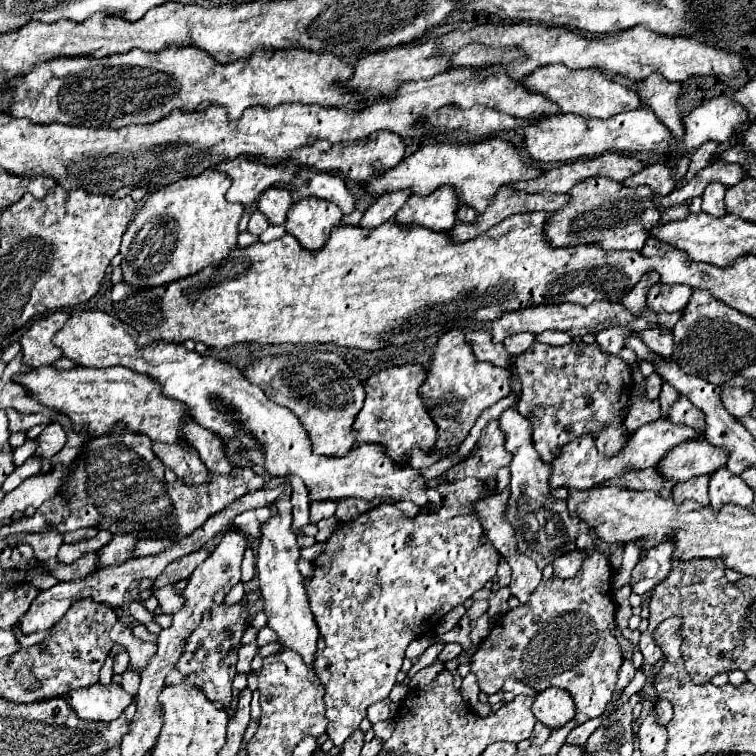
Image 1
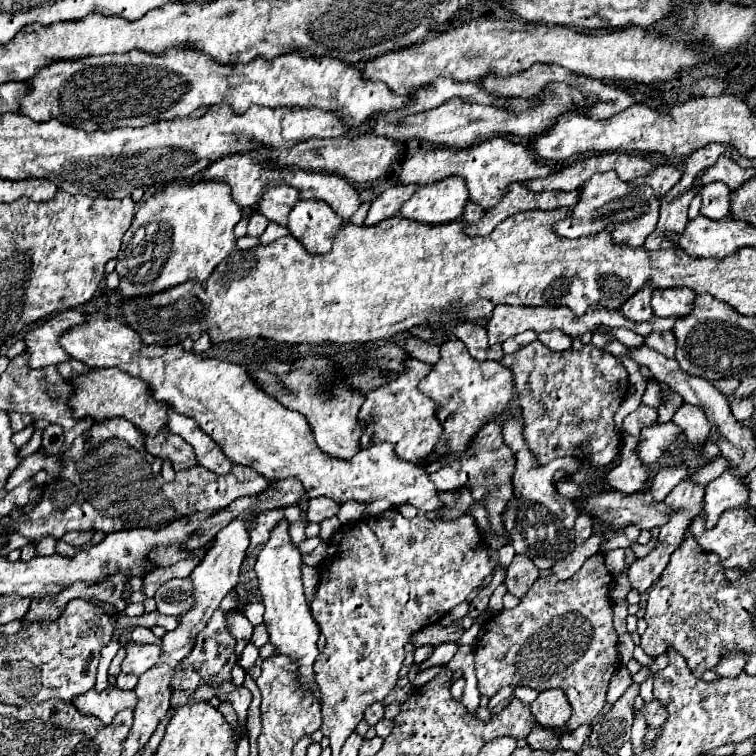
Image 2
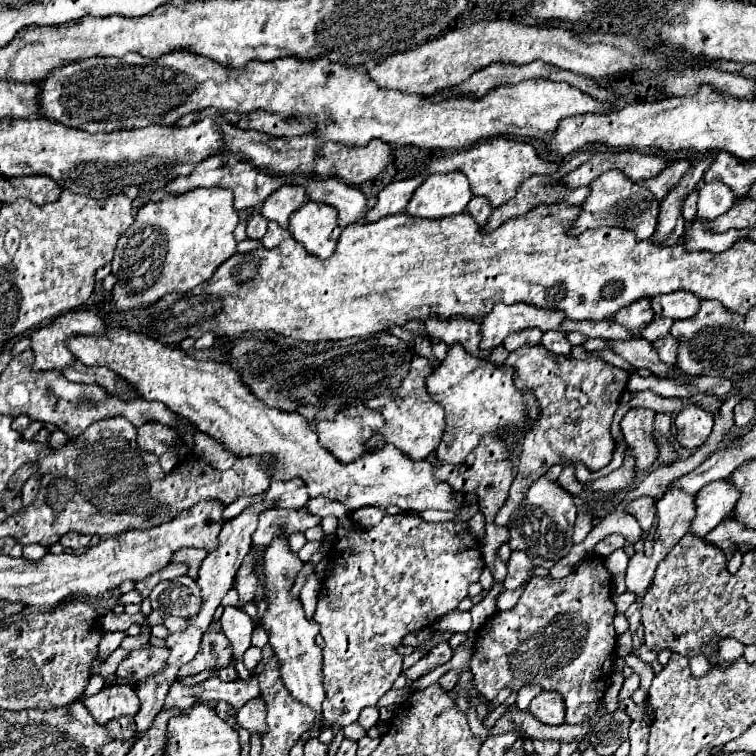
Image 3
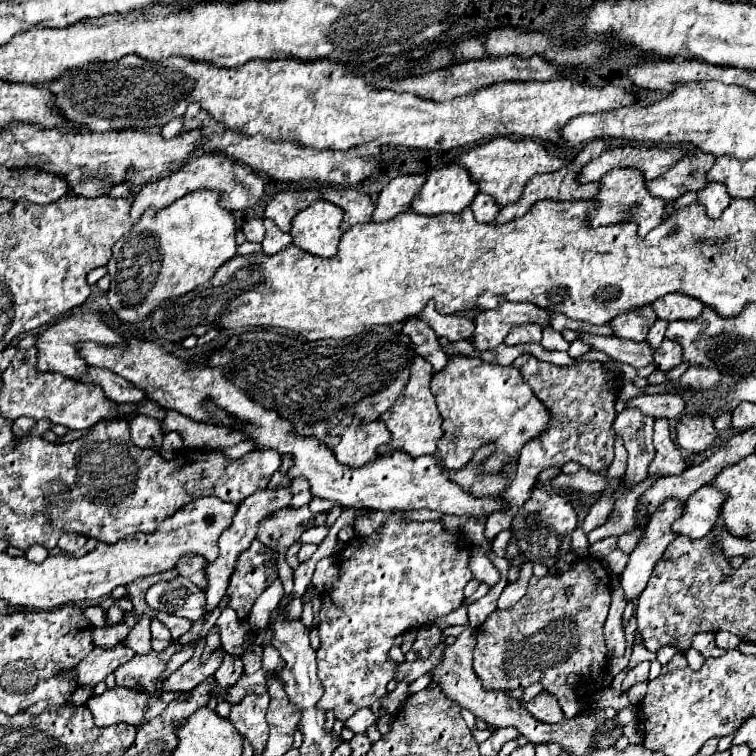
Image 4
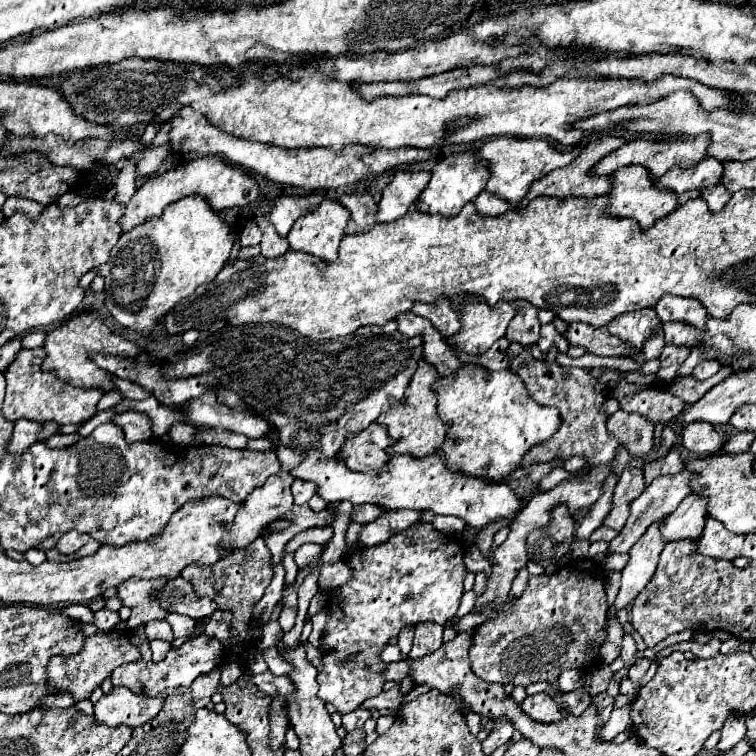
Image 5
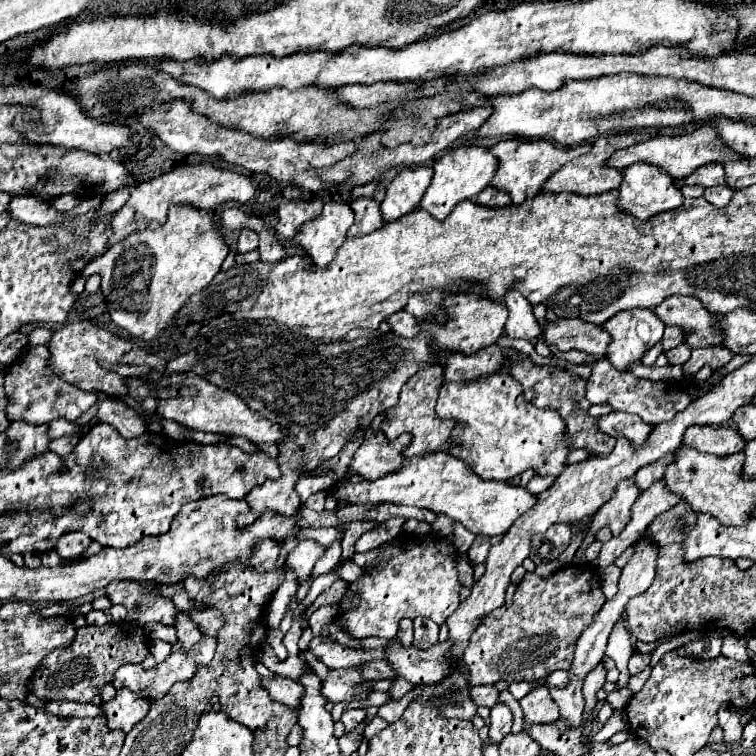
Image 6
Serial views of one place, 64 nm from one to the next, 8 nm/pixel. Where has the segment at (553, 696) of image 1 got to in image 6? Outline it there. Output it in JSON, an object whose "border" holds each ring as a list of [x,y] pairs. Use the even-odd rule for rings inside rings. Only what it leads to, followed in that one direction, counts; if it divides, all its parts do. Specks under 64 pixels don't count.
{"border":[[[536,688],[520,700],[524,724],[552,724],[558,720],[558,706],[548,694],[548,688]]]}

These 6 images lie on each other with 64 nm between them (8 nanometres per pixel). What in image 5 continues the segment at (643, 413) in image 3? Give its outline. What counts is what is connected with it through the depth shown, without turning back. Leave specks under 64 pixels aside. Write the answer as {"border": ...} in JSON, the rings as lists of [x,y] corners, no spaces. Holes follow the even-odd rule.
{"border":[[[618,410],[618,412],[608,416],[606,428],[614,438],[624,442],[626,450],[632,456],[648,454],[652,444],[654,444],[652,442],[654,440],[654,424],[644,420],[644,416]],[[626,470],[612,494],[612,508],[604,518],[604,524],[614,530],[622,530],[630,516],[630,502],[644,492],[646,484],[642,480],[642,470]]]}

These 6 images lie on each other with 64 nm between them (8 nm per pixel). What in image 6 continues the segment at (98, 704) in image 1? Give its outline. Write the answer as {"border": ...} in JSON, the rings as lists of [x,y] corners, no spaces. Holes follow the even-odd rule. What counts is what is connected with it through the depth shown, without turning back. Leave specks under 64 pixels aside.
{"border":[[[124,688],[116,692],[112,702],[102,704],[102,712],[108,720],[110,730],[122,730],[124,734],[128,734],[130,728],[148,714],[148,706],[150,700],[140,698]]]}

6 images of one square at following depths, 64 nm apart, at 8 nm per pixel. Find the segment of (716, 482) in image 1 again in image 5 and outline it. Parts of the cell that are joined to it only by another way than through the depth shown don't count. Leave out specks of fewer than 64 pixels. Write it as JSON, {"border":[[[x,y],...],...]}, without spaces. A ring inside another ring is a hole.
{"border":[[[688,494],[674,512],[670,512],[660,522],[660,536],[664,536],[666,542],[672,540],[684,540],[684,538],[696,538],[700,536],[704,528],[706,518],[706,502],[704,498],[698,498],[694,494]]]}

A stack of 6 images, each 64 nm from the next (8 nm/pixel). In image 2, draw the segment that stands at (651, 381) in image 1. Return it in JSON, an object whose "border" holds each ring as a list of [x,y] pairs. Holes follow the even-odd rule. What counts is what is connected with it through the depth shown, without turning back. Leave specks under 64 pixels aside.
{"border":[[[650,382],[650,384],[646,386],[646,392],[644,392],[644,396],[642,396],[642,404],[652,406],[652,408],[658,408],[658,406],[662,404],[662,394],[660,394],[660,388],[658,388],[654,382]]]}

